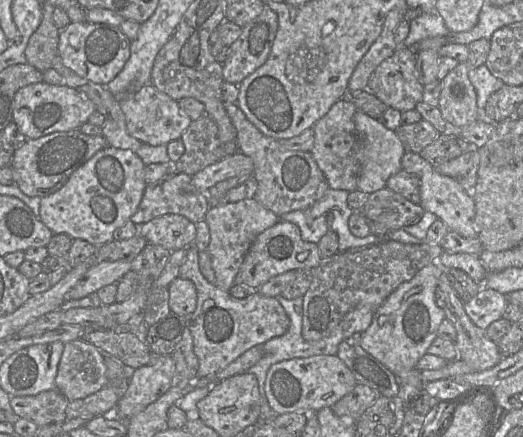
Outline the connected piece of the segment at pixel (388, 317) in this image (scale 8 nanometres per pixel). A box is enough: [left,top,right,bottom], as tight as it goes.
[360,263,445,403]

